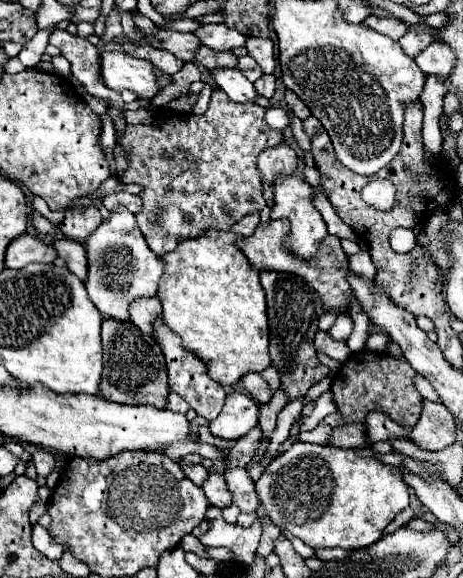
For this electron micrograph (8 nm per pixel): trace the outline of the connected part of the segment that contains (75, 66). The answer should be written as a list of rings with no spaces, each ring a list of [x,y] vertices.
[[[53,29],[53,33],[49,35],[49,43],[61,49],[61,55],[71,63],[71,73],[87,89],[87,93],[109,101],[111,107],[109,115],[115,123],[117,139],[119,139],[125,125],[123,99],[117,91],[107,89],[99,79],[99,49],[91,45],[87,39],[79,35],[71,35],[69,31],[61,31],[61,29]]]

